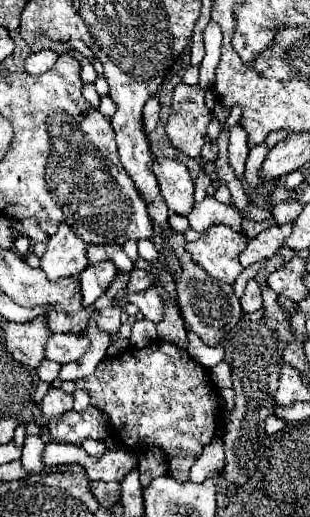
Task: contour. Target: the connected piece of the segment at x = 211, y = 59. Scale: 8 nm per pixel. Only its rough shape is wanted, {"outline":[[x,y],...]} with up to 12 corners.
{"outline":[[209,23],[199,85],[211,87],[221,57],[221,29]]}

